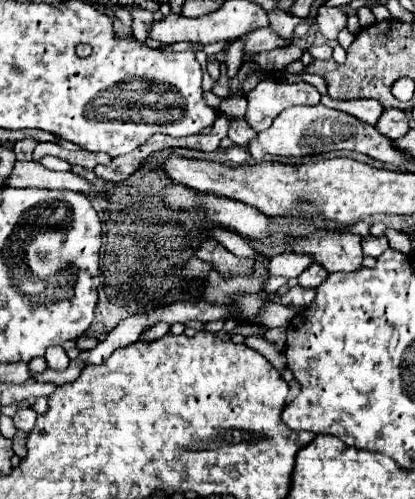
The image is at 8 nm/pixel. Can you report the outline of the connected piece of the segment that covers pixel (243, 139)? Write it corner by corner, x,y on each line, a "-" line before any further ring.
237,119
231,123
227,136
233,139
233,143
239,147
247,147
247,141
251,141
251,137
257,137
257,133
249,127
245,119

